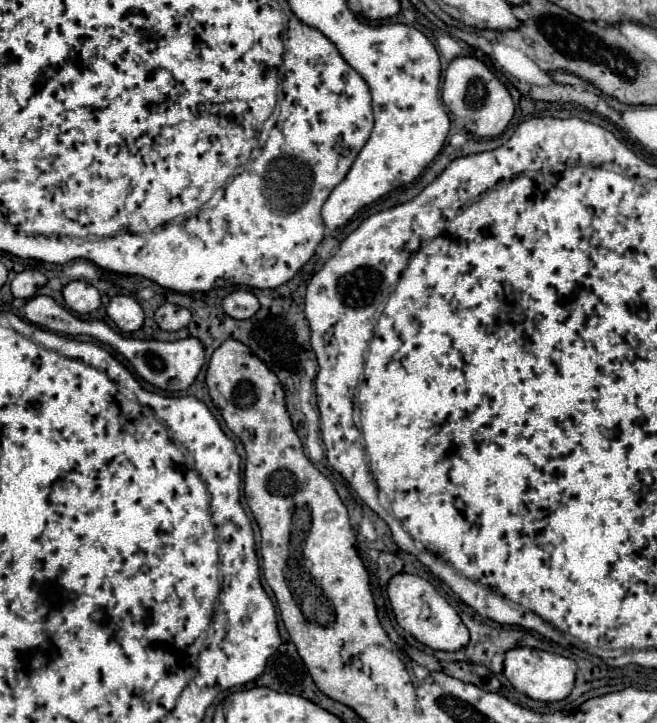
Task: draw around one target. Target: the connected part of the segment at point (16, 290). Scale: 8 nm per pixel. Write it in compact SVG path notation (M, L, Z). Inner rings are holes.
M22 271L14 277L12 281L12 295L20 297L20 299L32 299L40 287L46 285L46 275L42 275L40 271Z

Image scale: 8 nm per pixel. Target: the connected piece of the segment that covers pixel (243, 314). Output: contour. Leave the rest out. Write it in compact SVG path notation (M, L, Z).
M234 291L222 301L222 307L232 319L250 319L260 309L260 303L250 291Z

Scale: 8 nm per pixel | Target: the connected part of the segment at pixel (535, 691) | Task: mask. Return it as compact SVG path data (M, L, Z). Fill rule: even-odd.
M516 647L506 653L504 661L504 675L512 683L512 687L530 699L544 701L544 703L554 703L566 699L572 689L574 689L574 679L576 679L576 663L574 659L540 651L540 649L528 649L528 647Z

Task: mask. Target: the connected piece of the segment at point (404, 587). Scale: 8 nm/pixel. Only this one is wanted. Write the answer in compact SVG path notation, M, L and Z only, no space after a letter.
M408 573L394 575L388 583L388 597L398 625L426 647L434 651L460 651L468 645L470 635L460 615L426 579Z

